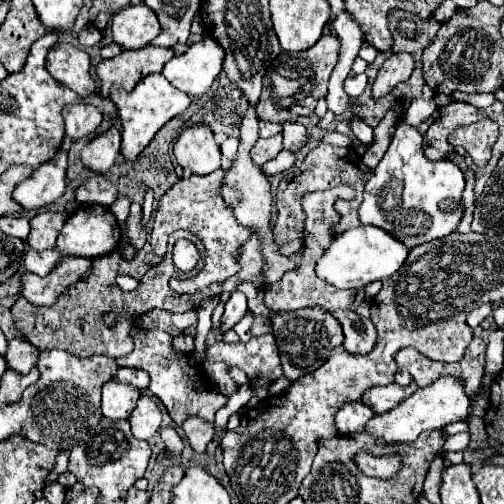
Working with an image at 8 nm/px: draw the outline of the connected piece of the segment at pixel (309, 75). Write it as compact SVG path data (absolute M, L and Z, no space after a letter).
M332 31L326 33L314 47L306 51L298 51L298 53L282 51L272 61L272 67L262 79L264 87L262 87L260 103L256 107L258 117L272 123L286 123L288 119L308 117L314 111L318 99L326 97L328 79L332 69L336 67L338 53L340 53L340 39Z

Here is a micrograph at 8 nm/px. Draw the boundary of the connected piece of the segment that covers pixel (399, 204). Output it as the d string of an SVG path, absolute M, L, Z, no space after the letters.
M400 121L388 151L364 187L358 217L362 225L382 227L412 249L456 231L464 217L464 187L466 181L460 167L448 159L428 161L418 129Z

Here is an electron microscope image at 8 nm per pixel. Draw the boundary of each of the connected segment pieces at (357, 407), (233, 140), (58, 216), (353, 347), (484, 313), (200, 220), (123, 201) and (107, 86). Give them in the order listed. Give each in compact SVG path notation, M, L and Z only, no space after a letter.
M346 403L338 413L336 413L336 429L342 435L356 433L364 429L364 425L374 417L374 411L368 409L366 405L358 403Z
M228 137L224 143L222 143L222 159L224 163L232 163L234 157L238 157L238 137Z
M40 213L34 219L30 219L32 231L28 237L28 243L36 251L46 251L54 249L56 237L68 219L68 213Z
M334 311L334 317L344 329L344 349L348 349L348 353L366 355L370 349L374 349L378 335L370 319L358 317L354 311Z
M480 305L478 309L474 309L474 311L468 315L468 325L470 325L472 329L476 329L490 313L492 313L492 305Z
M218 169L218 171L204 175L204 177L200 177L200 175L184 177L160 199L160 207L158 207L154 223L152 223L154 225L154 229L152 229L154 253L158 257L164 257L168 235L176 229L192 231L206 245L204 269L194 279L172 279L170 281L170 287L176 293L194 293L194 291L208 287L210 283L220 283L220 281L226 281L228 277L232 277L230 275L230 263L236 263L236 257L242 251L242 245L252 235L250 227L238 225L238 219L234 217L234 209L230 209L230 205L226 205L222 201L222 193L218 193L218 189L222 187L224 175L226 175L226 171Z
M120 197L120 199L116 199L116 201L110 205L110 211L116 215L116 219L118 219L120 225L124 225L124 221L126 221L126 217L128 217L128 209L130 209L130 201L128 201L126 197Z
M148 45L136 51L122 51L118 57L100 61L96 67L96 73L102 81L100 96L109 97L110 89L134 89L134 85L142 77L150 73L160 73L172 57L172 49Z

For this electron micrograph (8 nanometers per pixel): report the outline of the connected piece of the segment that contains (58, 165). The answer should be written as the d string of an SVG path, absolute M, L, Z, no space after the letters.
M58 151L52 161L38 167L30 179L14 189L14 199L24 209L40 209L58 201L66 191L68 151Z

